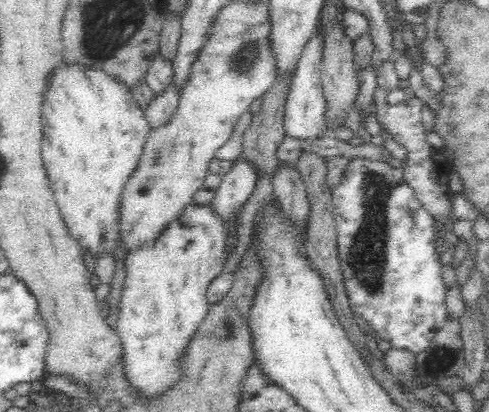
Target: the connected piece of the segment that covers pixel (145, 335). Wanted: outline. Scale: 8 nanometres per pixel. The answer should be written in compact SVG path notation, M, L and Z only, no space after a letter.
M191 202L157 233L153 242L144 242L137 248L126 251L126 277L114 329L123 344L125 372L129 375L130 382L144 394L161 392L177 382L180 372L175 361L182 355L182 350L194 337L193 333L209 310L208 286L224 271L227 234L226 221L220 216L220 212L213 209L211 203Z

